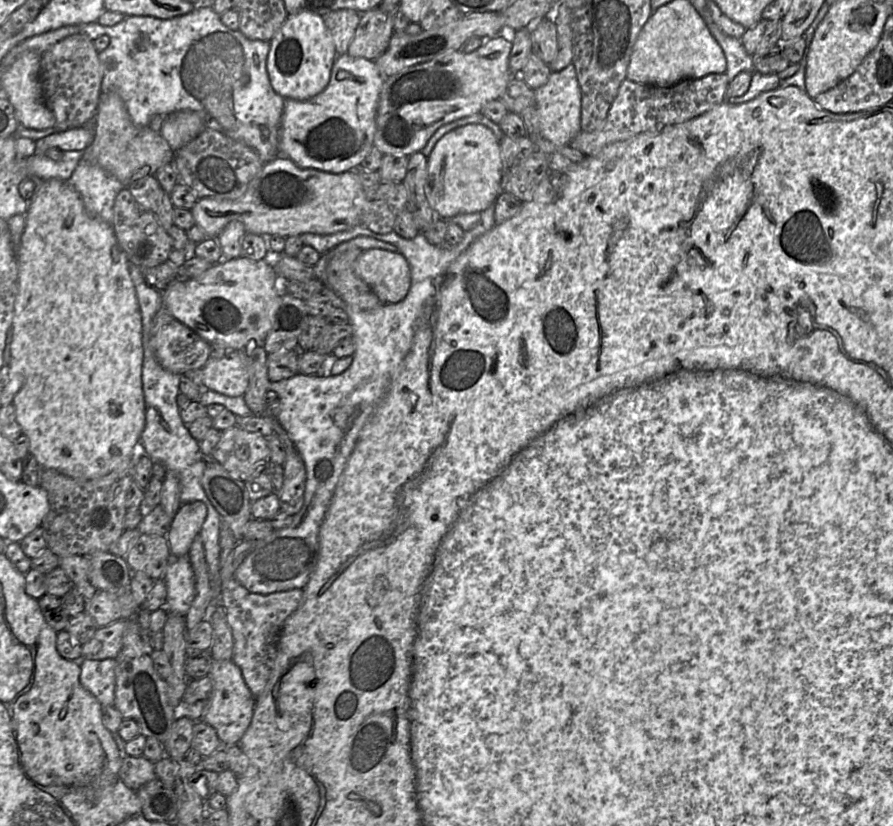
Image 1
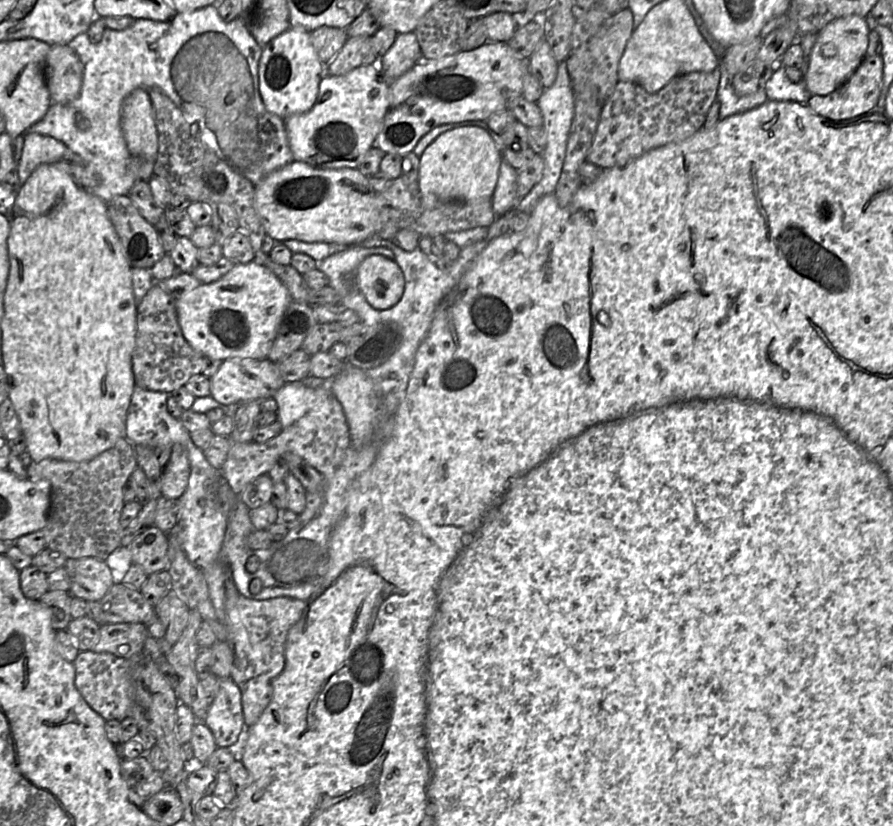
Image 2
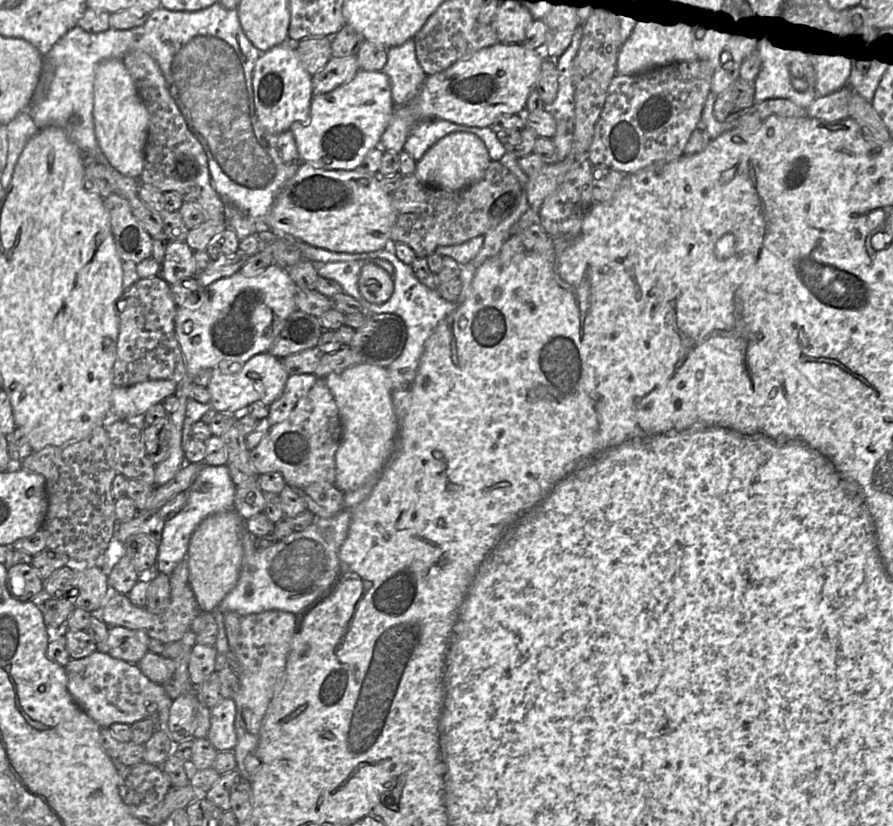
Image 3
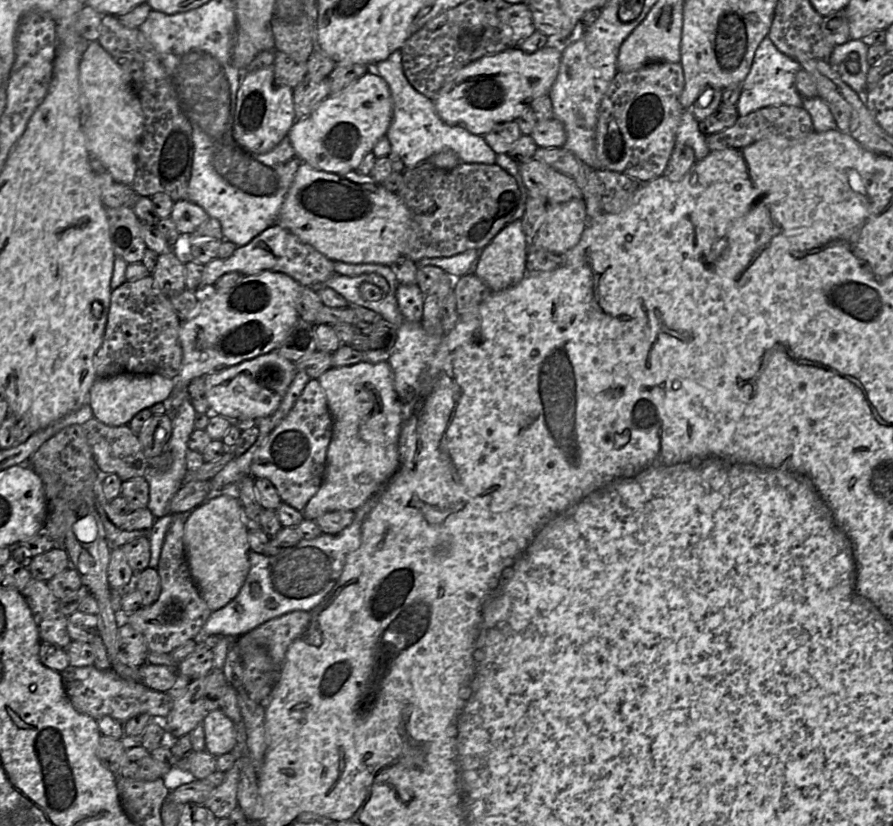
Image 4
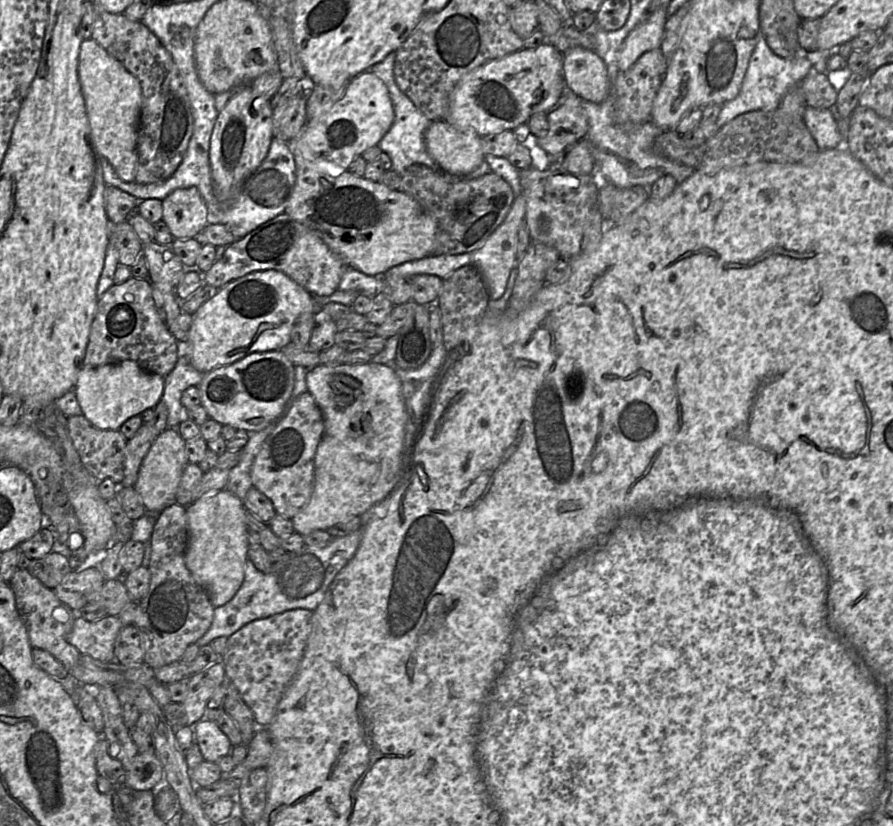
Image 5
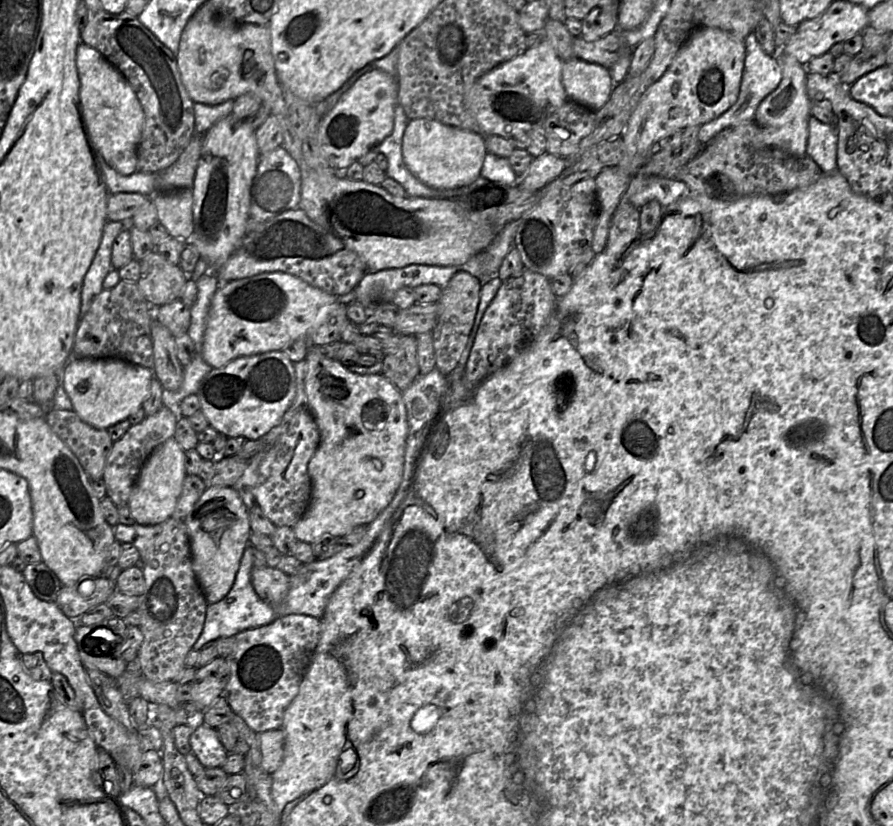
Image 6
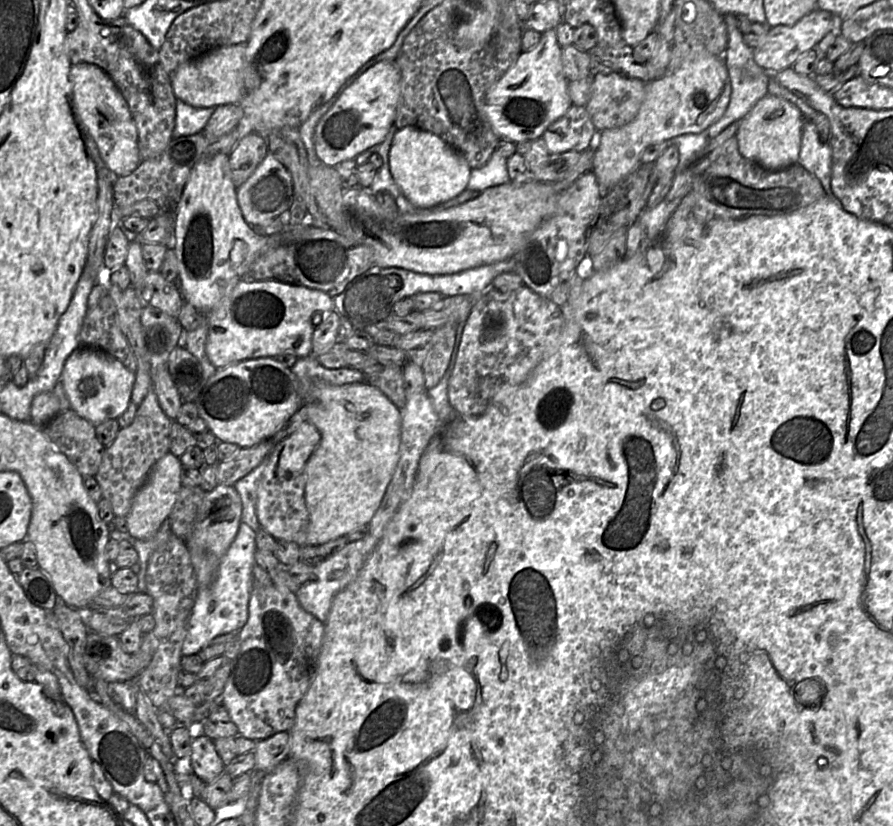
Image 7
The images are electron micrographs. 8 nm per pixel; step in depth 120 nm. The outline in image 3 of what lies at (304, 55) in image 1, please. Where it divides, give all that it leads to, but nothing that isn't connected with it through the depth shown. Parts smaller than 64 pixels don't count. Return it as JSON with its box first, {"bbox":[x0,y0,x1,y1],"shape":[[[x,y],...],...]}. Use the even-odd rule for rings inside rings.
{"bbox":[252,44,312,134],"shape":[[[280,44],[260,54],[252,76],[253,100],[259,123],[270,134],[290,131],[294,122],[309,118],[312,93],[312,76],[302,67],[295,45]]]}

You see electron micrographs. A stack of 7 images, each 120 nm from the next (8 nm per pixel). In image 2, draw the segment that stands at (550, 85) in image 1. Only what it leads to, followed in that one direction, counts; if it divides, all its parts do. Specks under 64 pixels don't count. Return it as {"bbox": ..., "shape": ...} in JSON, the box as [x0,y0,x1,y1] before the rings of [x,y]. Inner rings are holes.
{"bbox":[516,62,574,212],"shape":[[[566,62],[559,63],[555,82],[551,87],[544,90],[538,101],[536,101],[536,104],[541,110],[544,130],[547,137],[547,144],[542,154],[544,172],[540,182],[537,183],[525,197],[518,200],[516,209],[523,212],[531,212],[542,197],[553,193],[561,175],[569,131],[574,116],[574,97]]]}

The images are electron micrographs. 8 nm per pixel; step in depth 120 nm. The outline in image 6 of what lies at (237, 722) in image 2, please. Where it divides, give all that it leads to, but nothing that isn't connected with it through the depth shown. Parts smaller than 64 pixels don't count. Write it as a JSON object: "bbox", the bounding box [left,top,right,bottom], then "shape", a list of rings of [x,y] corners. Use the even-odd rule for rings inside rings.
{"bbox":[189,721,229,768],"shape":[[[194,721],[189,744],[191,752],[204,768],[221,767],[229,754],[217,736],[214,728],[200,721]]]}

